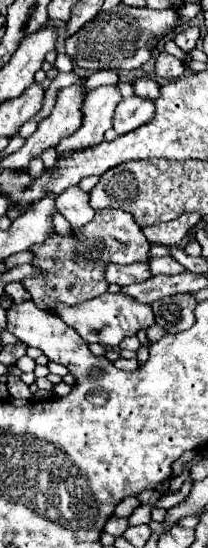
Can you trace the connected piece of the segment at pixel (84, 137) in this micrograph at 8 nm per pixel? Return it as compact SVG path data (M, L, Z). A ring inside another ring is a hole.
M118 85L96 87L88 93L84 101L84 125L72 137L66 137L58 143L58 153L64 149L80 149L80 145L98 145L104 139L104 133L112 127L112 115L122 95Z

